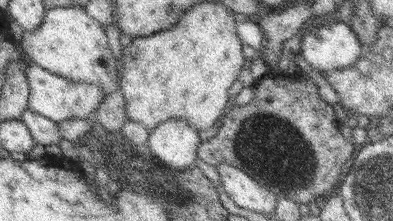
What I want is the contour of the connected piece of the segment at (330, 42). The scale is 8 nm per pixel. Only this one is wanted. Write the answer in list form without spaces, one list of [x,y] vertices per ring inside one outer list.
[[[344,22],[307,30],[300,45],[300,54],[319,72],[347,68],[355,64],[364,52],[355,31]]]

